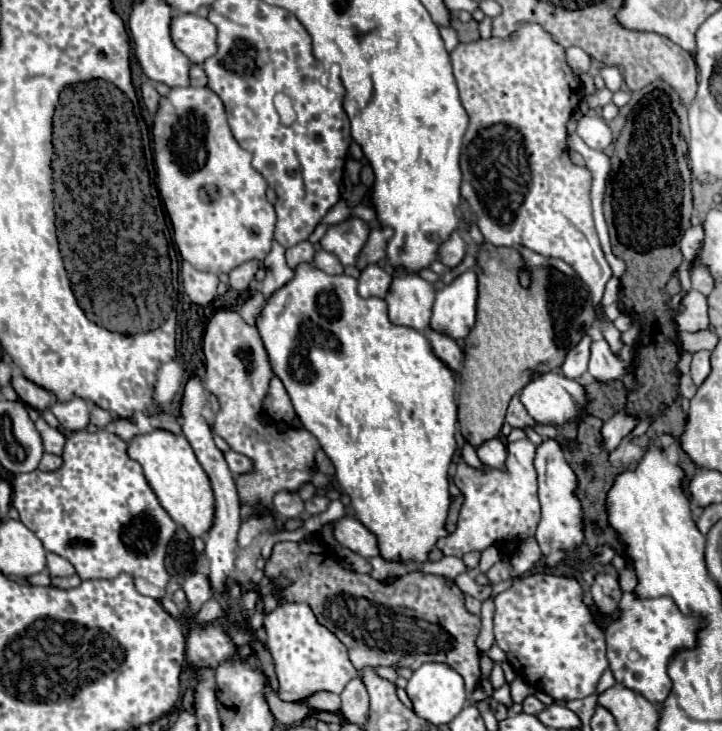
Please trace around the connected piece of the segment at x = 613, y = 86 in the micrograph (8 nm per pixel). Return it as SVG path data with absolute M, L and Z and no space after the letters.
M603 67L603 69L601 69L601 77L605 79L607 89L611 89L613 93L619 91L621 85L623 85L623 77L621 77L621 73L619 73L617 67Z

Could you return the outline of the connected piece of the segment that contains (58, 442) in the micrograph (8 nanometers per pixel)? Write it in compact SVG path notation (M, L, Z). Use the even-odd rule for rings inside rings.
M41 416L35 421L35 426L37 431L41 433L41 437L43 437L45 451L51 453L51 455L61 455L63 447L65 447L65 435L57 429L51 429Z

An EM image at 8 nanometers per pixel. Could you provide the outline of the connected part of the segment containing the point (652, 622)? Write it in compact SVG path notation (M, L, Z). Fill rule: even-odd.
M625 593L619 603L621 615L607 625L609 667L619 685L641 693L649 703L663 703L671 693L669 665L677 653L695 649L699 631L705 629L705 617L699 613L681 613L673 599L655 597L643 599L633 593Z

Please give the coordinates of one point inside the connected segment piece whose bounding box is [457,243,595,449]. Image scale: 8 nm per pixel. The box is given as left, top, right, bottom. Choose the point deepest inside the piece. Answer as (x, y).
(518, 332)

